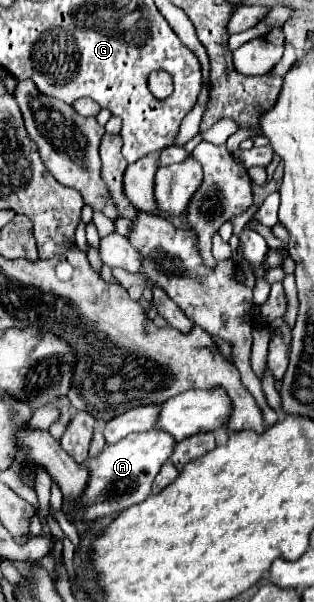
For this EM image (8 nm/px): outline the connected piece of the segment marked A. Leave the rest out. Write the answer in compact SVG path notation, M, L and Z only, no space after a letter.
M151 428L149 432L129 434L121 442L107 444L97 458L87 458L83 466L89 472L89 482L79 496L63 498L61 510L65 512L71 524L75 522L93 522L97 518L121 512L133 504L143 502L151 494L153 478L159 468L167 462L175 448L175 440L167 432Z

